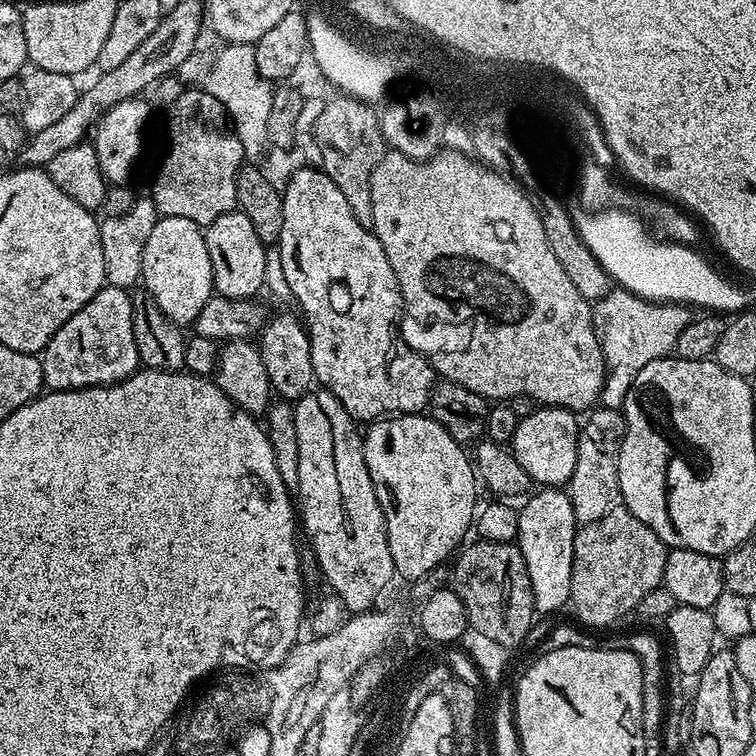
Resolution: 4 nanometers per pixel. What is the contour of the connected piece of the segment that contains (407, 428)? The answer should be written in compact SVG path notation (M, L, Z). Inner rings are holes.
M401 414L399 416L389 416L369 423L367 428L362 436L364 442L364 461L366 462L366 470L374 482L374 494L378 494L378 502L382 506L382 514L386 518L386 538L390 542L390 558L394 558L396 576L400 578L405 576L408 582L420 580L430 575L434 569L441 567L441 565L445 563L443 560L446 559L448 555L451 557L453 553L465 543L466 537L464 537L464 535L470 532L470 529L473 527L474 517L478 511L478 503L476 504L478 477L473 461L470 459L469 453L468 456L464 453L467 451L465 451L462 445L454 438L450 438L448 431L428 414Z

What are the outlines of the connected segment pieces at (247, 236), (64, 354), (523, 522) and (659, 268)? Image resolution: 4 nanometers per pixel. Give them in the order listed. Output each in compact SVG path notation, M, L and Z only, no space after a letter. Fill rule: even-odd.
M239 210L222 214L222 218L214 218L214 222L204 228L204 237L206 250L210 250L213 289L226 298L253 299L268 276L269 249L262 238L258 238L250 218Z
M105 286L50 338L40 356L40 365L45 385L53 392L65 392L71 388L97 388L100 384L117 384L128 376L133 376L141 367L138 346L134 342L134 322L132 321L132 298L125 289Z
M541 487L536 493L534 492L523 501L524 508L519 509L516 540L522 550L522 558L526 558L536 611L544 614L544 612L556 612L563 604L565 607L571 601L574 538L578 525L574 518L572 500L564 488Z
M578 202L573 204L567 207L568 215L579 237L613 281L625 291L647 300L700 306L702 310L718 314L734 314L751 305L750 296L744 289L722 278L696 251L688 248L689 245L660 242L634 215L624 212L628 210L591 210Z

